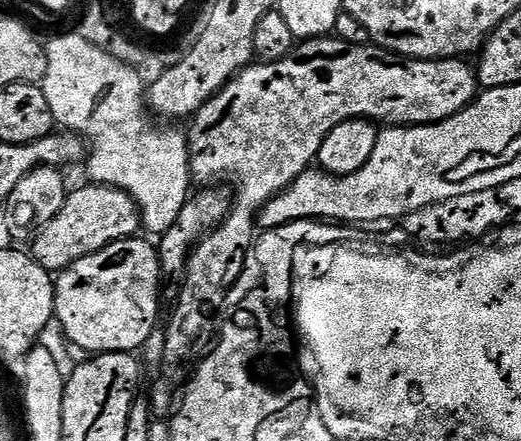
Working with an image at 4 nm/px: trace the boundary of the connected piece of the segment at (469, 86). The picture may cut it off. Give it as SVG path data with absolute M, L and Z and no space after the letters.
M338 36L308 38L294 56L276 62L256 61L247 66L200 108L193 116L191 130L187 134L190 173L198 181L200 178L203 184L235 182L233 190L237 197L231 213L192 250L191 259L187 262L187 275L183 277L177 295L179 303L171 314L171 323L163 338L163 378L156 380L149 393L151 408L156 415L172 413L177 402L177 390L175 394L175 386L171 382L182 376L183 362L189 361L198 350L206 351L212 345L217 330L211 327L211 321L222 308L223 301L228 300L235 281L244 270L243 261L253 242L251 233L257 230L259 211L318 159L325 136L329 136L337 124L353 118L366 118L387 126L424 126L461 112L475 101L481 90L476 67L467 62L470 61L463 58L407 58L403 54L394 54L392 50L384 50L382 46L347 42Z

